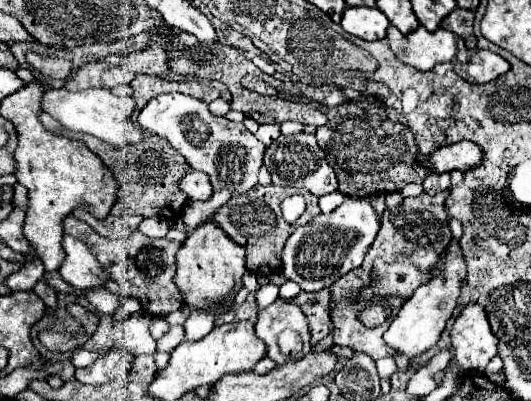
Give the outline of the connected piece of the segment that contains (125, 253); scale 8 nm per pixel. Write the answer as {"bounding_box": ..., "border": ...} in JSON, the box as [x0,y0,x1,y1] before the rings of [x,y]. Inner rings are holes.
{"bounding_box":[64,214,182,318],"border":[[[72,214],[64,220],[64,232],[82,240],[90,248],[90,252],[96,256],[96,260],[102,264],[102,268],[110,272],[112,280],[122,288],[130,290],[130,296],[142,300],[140,304],[146,314],[154,318],[166,318],[172,312],[172,294],[182,298],[178,286],[174,284],[176,252],[180,248],[180,242],[150,240],[140,232],[134,232],[134,236],[130,236],[128,240],[108,240],[98,236],[88,224],[80,222]]]}

